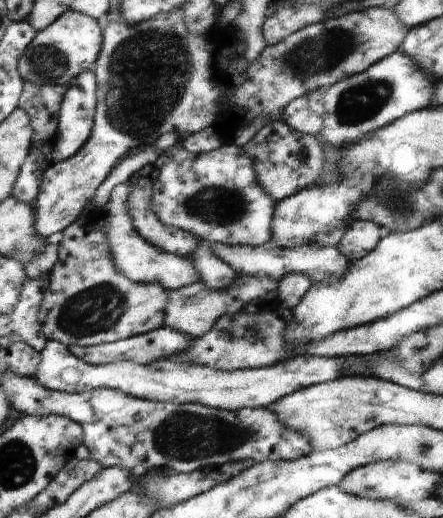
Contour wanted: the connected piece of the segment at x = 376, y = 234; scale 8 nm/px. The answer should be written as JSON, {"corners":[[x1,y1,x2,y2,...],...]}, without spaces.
{"corners":[[356,220,340,240,338,251,351,263,378,247,379,241,389,232,376,222]]}

